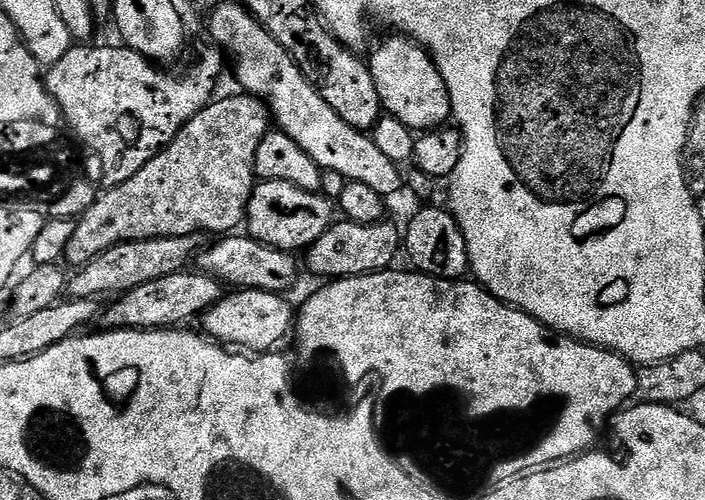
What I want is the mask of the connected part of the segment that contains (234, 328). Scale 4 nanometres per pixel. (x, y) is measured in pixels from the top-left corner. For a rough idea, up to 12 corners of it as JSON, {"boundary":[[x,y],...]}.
{"boundary":[[232,290],[204,313],[221,346],[268,354],[289,339],[287,295]]}

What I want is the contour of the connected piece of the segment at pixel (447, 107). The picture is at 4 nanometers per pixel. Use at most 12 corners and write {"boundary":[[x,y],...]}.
{"boundary":[[388,34],[367,61],[380,107],[417,134],[453,119],[432,53]]}

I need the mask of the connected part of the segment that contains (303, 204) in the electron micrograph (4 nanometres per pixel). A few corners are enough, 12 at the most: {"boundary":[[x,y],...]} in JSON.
{"boundary":[[260,180],[246,232],[283,252],[307,250],[334,223],[333,201]]}

